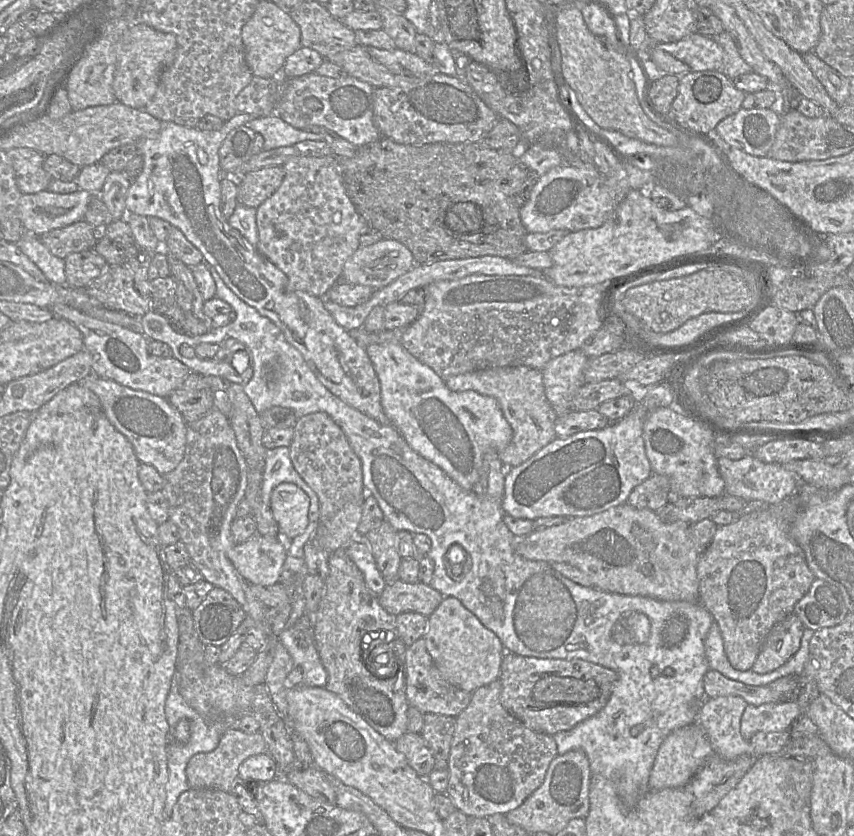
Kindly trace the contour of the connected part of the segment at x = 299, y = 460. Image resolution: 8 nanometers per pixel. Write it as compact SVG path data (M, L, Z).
M314 412L314 413L311 413L311 414L307 414L307 415L305 415L305 416L302 416L301 418L299 418L299 419L296 421L295 426L294 426L294 435L293 435L292 442L291 442L290 446L289 446L289 450L290 450L290 459L291 459L291 461L292 461L292 464L293 464L293 466L294 466L295 470L298 472L298 474L301 476L301 478L309 485L309 487L317 494L318 499L319 499L319 503L320 503L319 524L318 524L318 527L317 527L317 529L316 529L316 531L312 534L312 539L311 539L311 540L313 541L313 539L315 538L315 535L314 535L314 534L316 534L317 530L319 529L319 525L325 525L325 523L330 522L330 521L335 517L335 515L336 515L340 510L342 510L347 504L364 503L364 500L365 500L365 498L366 498L367 492L366 492L366 489L365 489L365 487L364 487L364 485L363 485L363 473L362 473L361 460L359 459L359 457L355 454L355 452L354 452L353 449L351 448L351 446L350 446L350 444L349 444L346 436L345 436L345 434L344 434L343 431L342 431L342 429L333 421L333 419L332 419L328 414L326 414L326 413L324 413L324 412Z

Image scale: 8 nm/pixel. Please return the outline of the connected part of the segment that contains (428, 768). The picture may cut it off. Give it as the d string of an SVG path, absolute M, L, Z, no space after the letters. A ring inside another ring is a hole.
M406 732L394 742L394 746L420 777L427 779L435 769L433 754L421 734Z

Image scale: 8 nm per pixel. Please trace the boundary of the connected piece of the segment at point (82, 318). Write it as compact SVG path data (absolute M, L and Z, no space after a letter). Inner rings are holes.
M55 304L49 309L54 317L67 320L82 333L83 350L92 356L92 375L96 377L167 398L191 373L186 365L172 356L162 358L151 355L147 350L148 338L135 329L96 319L64 304Z

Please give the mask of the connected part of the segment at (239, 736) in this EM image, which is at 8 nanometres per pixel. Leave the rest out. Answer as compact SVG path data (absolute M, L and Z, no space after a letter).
M237 724L231 726L220 738L218 746L211 752L197 753L188 762L186 767L186 776L191 788L194 789L213 789L223 792L229 792L234 784L239 780L239 767L249 757L268 752L267 744L258 731L253 734L242 732Z

